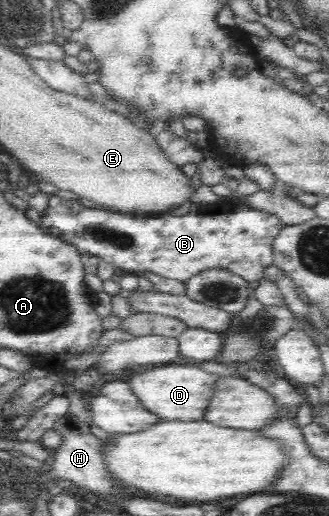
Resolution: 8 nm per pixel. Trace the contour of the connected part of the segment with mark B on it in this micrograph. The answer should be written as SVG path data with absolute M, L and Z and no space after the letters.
M50 196L47 211L40 225L48 234L61 238L65 243L77 248L77 251L84 256L95 255L117 269L127 271L128 274L143 275L149 272L181 283L186 283L195 275L210 269L223 269L248 282L259 281L263 277L263 271L274 262L273 242L285 226L287 225L276 215L255 209L245 203L240 203L238 207L227 213L192 214L183 207L163 217L143 217L143 215L99 210L91 205L85 207L75 200L65 200L58 196Z

